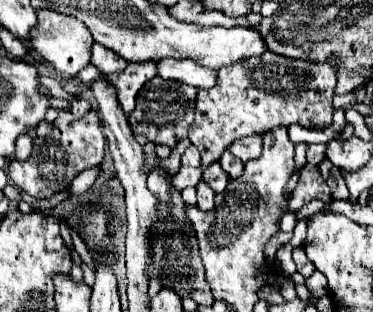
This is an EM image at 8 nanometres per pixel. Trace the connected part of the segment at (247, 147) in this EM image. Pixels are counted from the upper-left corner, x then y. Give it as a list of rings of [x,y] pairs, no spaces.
[[[251,135],[247,139],[235,139],[235,143],[231,143],[229,151],[237,157],[243,159],[243,163],[251,161],[251,159],[259,159],[261,151],[263,151],[263,143],[259,135]]]

